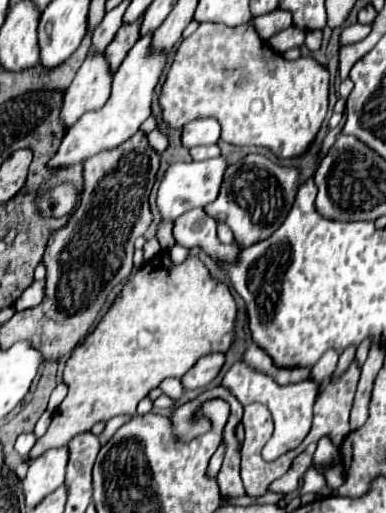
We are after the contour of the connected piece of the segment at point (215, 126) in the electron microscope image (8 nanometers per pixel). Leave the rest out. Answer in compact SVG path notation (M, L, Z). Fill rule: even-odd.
M199 118L183 126L183 146L193 148L193 146L209 146L217 144L221 136L221 126L215 118Z

